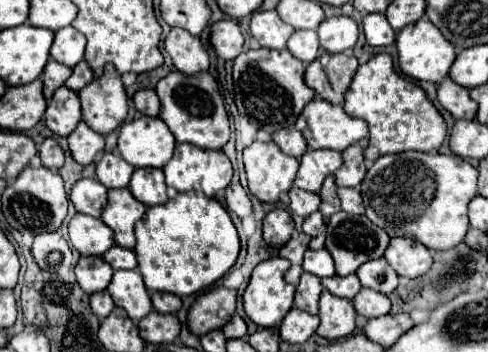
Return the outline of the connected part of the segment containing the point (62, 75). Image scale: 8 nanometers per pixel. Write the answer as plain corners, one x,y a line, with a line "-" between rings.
50,60
50,62
46,64
46,70
42,72
42,82
44,82
44,96
46,96
46,100
52,98
52,94
54,94
56,88
64,86
64,82
70,78
70,74
72,74
72,68
62,66
60,62

